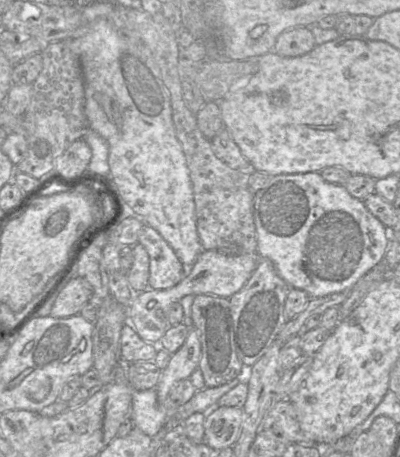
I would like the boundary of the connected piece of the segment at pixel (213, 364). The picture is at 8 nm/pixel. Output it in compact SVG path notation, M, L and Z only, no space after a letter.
M204 294L195 296L192 303L192 325L198 330L201 344L199 369L206 387L218 387L235 379L242 372L243 363L236 351L229 298Z

